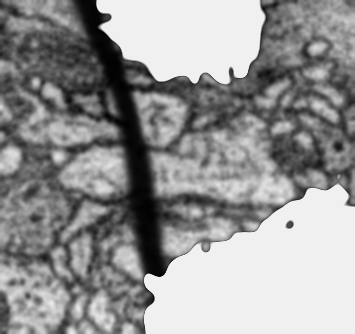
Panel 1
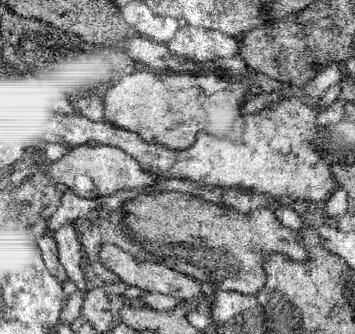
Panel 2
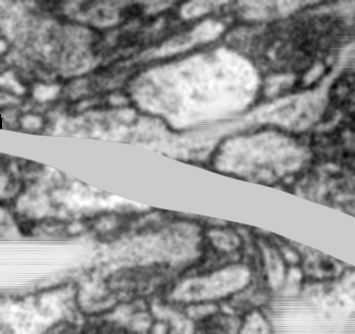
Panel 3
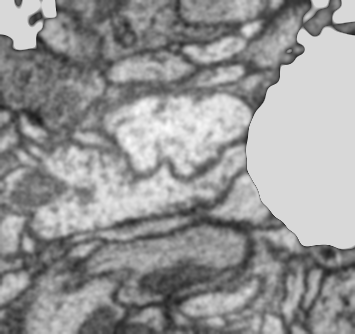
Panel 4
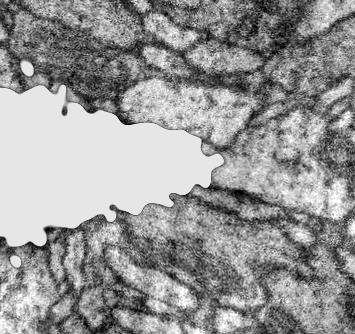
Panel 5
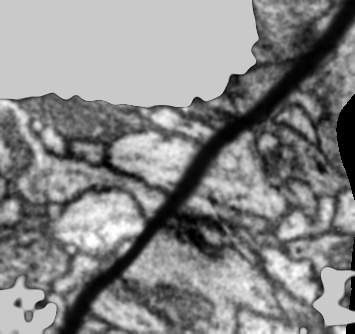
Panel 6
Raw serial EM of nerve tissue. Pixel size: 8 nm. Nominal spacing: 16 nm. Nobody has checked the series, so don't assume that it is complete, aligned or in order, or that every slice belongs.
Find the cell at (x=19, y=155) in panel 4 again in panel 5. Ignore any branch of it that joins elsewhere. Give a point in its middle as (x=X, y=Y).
(x=346, y=120)

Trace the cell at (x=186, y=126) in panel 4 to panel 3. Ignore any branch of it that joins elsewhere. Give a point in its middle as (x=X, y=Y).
(x=185, y=93)

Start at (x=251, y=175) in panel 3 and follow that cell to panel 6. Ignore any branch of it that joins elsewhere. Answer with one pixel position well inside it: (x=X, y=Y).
(x=95, y=222)

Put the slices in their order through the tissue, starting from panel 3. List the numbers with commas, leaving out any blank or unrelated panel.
3, 6, 1, 2, 5, 4

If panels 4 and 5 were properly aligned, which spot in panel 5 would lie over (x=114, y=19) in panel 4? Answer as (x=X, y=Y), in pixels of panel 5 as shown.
(x=256, y=12)

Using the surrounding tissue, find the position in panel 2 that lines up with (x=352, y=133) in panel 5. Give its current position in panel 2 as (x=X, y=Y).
(x=342, y=122)

